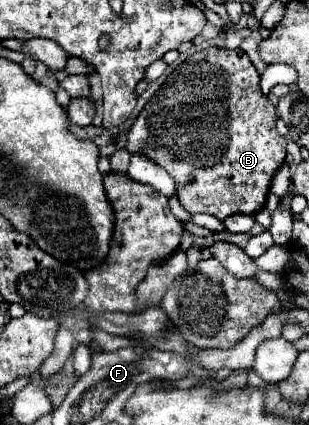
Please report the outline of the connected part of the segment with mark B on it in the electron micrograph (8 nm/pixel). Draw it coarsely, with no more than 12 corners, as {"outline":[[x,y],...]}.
{"outline":[[244,50],[188,56],[126,150],[190,212],[264,208],[286,158]]}

